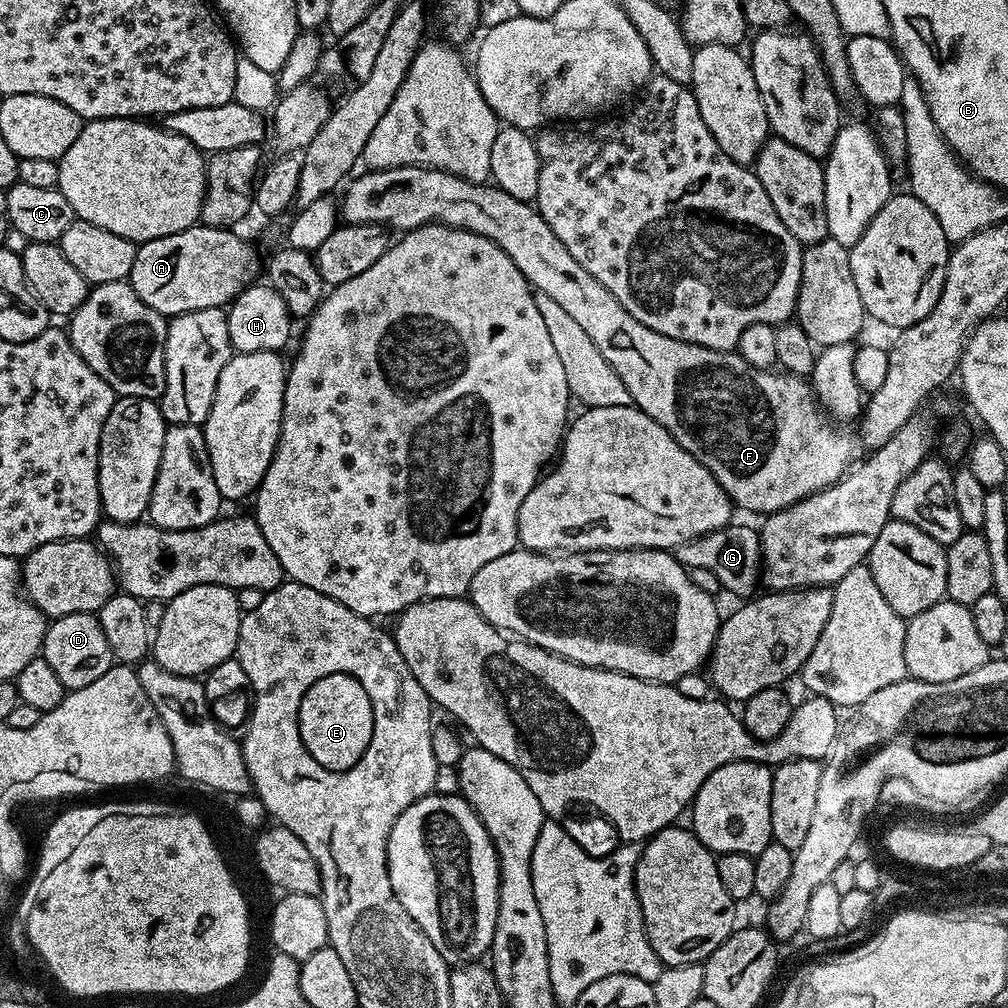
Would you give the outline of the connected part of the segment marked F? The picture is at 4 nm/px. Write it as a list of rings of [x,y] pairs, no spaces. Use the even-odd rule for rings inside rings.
[[[414,164],[365,173],[343,189],[344,201],[339,201],[338,208],[347,223],[382,224],[399,230],[420,228],[423,224],[445,224],[451,228],[465,228],[467,232],[494,242],[507,254],[510,262],[518,266],[536,292],[549,295],[558,306],[562,306],[562,310],[566,310],[566,314],[570,314],[570,318],[574,318],[574,322],[578,322],[578,326],[582,326],[582,330],[586,330],[590,342],[598,346],[602,358],[614,366],[618,378],[622,378],[626,390],[630,390],[632,404],[662,425],[682,450],[702,462],[737,509],[763,514],[777,512],[829,488],[831,484],[838,484],[849,471],[852,455],[858,449],[853,433],[851,436],[840,429],[843,427],[834,426],[811,387],[801,377],[750,366],[736,350],[710,350],[678,338],[666,338],[666,334],[642,326],[642,322],[638,322],[638,318],[634,318],[634,314],[630,314],[630,310],[626,310],[626,306],[622,306],[622,302],[618,302],[618,298],[594,278],[594,274],[586,274],[586,270],[578,266],[570,250],[558,242],[558,234],[546,226],[542,214],[529,201],[506,194],[506,190],[497,188],[492,182],[475,184],[449,172],[439,172],[437,168],[418,168]]]

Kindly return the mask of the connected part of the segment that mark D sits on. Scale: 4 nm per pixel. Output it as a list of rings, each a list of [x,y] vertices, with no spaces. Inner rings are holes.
[[[91,612],[55,617],[44,635],[42,659],[50,662],[50,670],[58,674],[58,682],[62,682],[66,690],[90,686],[90,682],[102,678],[114,663],[110,642],[106,642],[106,634],[102,634],[99,615]]]

